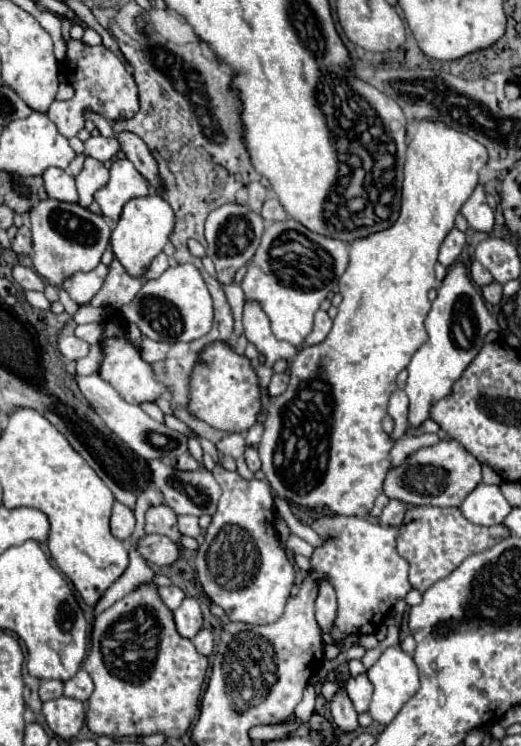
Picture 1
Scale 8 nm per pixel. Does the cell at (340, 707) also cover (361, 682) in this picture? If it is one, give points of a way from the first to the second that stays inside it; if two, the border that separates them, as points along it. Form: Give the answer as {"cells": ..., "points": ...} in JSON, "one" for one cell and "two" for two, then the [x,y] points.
{"cells":"two","points":[[344,683],[346,694],[349,696],[349,699],[352,701],[352,704],[355,706],[355,711],[358,714]]}

